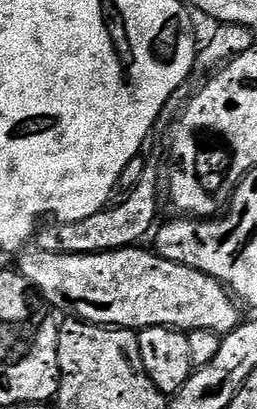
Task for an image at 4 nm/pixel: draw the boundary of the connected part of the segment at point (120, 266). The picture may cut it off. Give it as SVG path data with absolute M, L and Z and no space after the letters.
M35 248L32 254L23 252L18 255L17 269L56 311L64 310L67 316L94 322L97 326L113 326L136 332L150 326L169 326L184 332L212 330L220 336L238 328L241 324L241 306L227 287L205 272L197 272L188 266L160 258L150 249L139 249L143 248L110 250L104 254L46 254Z

